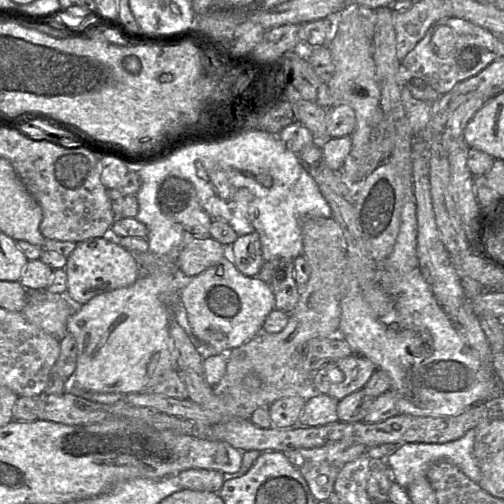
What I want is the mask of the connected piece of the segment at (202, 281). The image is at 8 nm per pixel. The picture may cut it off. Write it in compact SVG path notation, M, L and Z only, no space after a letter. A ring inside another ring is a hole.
M223 246L225 246L225 257L201 274L185 279L181 289L181 303L187 316L190 336L209 345L217 354L228 353L253 339L262 331L266 317L275 309L275 296L271 287L258 276L243 275L233 263L231 246Z

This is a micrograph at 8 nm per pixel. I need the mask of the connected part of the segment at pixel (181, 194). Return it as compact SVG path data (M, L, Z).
M170 176L159 188L157 198L161 211L182 225L187 239L209 237L213 219L200 205L192 183Z

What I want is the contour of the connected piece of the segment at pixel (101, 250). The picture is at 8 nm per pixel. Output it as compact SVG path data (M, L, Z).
M112 236L90 238L77 243L64 269L67 274L66 296L80 305L102 293L129 287L140 277L140 268L133 253Z

